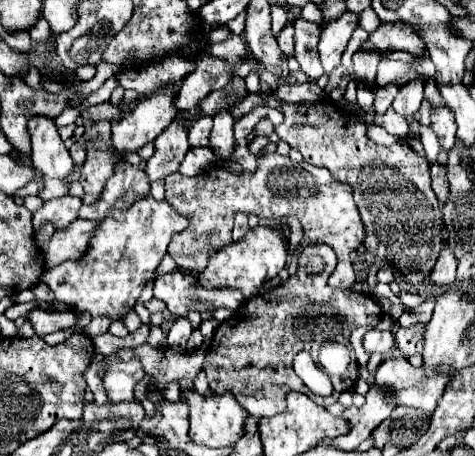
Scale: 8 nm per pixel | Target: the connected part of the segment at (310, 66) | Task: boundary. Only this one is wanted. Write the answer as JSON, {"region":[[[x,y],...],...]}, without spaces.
{"region":[[[304,18],[298,20],[294,24],[294,28],[296,28],[294,58],[298,60],[298,64],[302,68],[302,74],[308,76],[308,80],[314,84],[324,74],[324,70],[318,62],[318,50],[316,50],[318,38],[320,38],[320,28],[318,28],[318,24],[308,22]]]}

